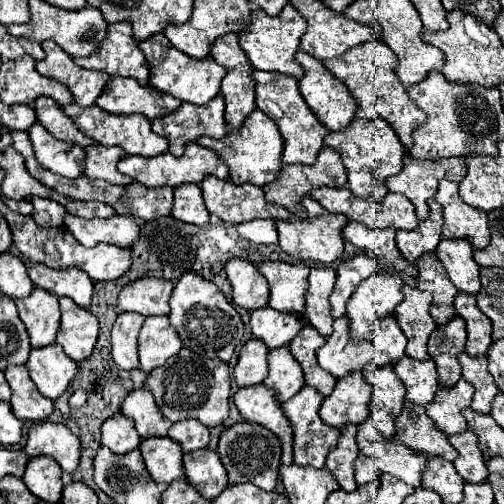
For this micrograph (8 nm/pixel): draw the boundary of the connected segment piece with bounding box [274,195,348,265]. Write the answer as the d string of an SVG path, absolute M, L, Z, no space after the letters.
M310 195L302 197L302 205L308 211L308 219L298 219L298 221L274 221L278 235L280 235L280 247L294 259L300 261L314 261L318 265L328 265L336 261L342 251L344 251L344 241L340 237L344 225L348 219L338 213L326 211L318 201L314 201Z

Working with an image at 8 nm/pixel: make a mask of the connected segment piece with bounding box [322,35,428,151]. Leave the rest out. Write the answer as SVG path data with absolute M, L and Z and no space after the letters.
M374 35L370 41L364 41L364 43L356 45L356 47L352 47L342 57L322 61L322 65L336 79L344 81L346 89L348 89L348 79L356 79L356 83L354 83L356 89L352 91L352 87L350 87L350 95L358 103L358 109L356 109L354 117L358 117L358 119L372 119L372 117L386 119L394 127L394 131L398 133L398 137L404 143L406 151L410 149L410 145L412 145L412 131L416 127L420 127L428 119L428 115L410 101L404 85L394 75L394 67L396 67L394 51L388 49L388 45L378 35Z

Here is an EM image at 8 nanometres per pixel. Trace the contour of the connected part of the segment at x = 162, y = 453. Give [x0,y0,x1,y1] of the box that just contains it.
[140,437,184,483]

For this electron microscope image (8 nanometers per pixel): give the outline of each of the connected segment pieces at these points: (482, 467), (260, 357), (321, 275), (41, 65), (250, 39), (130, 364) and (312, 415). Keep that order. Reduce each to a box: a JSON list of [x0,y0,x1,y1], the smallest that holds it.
[[448,433,488,483],[234,339,268,387],[304,267,336,337],[36,41,110,107],[238,3,306,79],[112,313,144,369],[282,385,340,469]]

